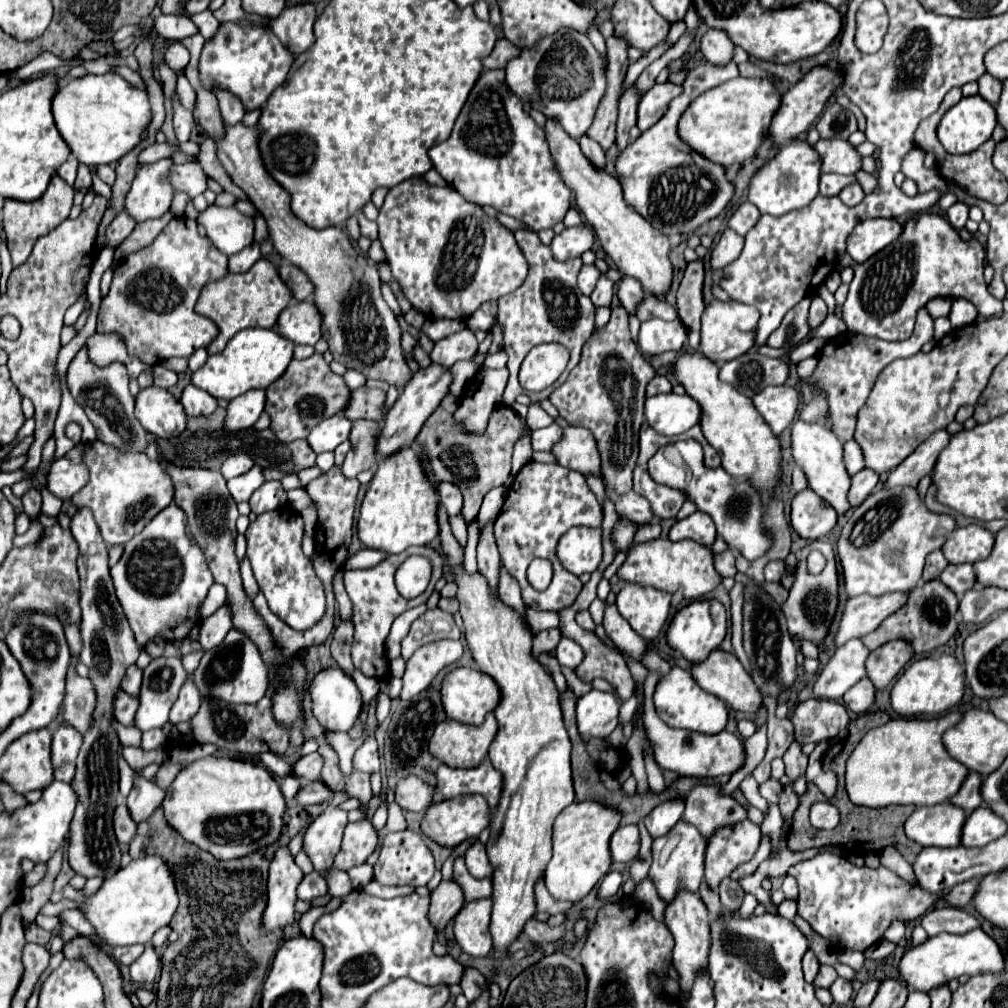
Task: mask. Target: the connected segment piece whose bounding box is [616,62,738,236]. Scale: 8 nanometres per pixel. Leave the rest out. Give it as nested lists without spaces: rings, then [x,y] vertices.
[[[734,62],[730,64],[706,64],[688,70],[686,80],[682,82],[682,94],[676,96],[666,114],[646,132],[642,132],[634,142],[630,142],[616,162],[616,176],[622,184],[624,198],[632,204],[640,216],[644,216],[656,230],[662,234],[688,234],[700,228],[704,222],[716,218],[730,198],[734,196],[734,184],[726,178],[726,168],[706,160],[700,152],[694,152],[678,136],[678,120],[682,112],[690,106],[694,98],[702,92],[724,84],[730,78],[738,76]]]

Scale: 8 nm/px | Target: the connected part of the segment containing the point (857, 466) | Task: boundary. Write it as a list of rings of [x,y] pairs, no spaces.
[[[850,440],[844,444],[844,466],[846,472],[850,476],[854,476],[856,472],[860,472],[864,468],[864,458],[862,458],[862,450],[856,444],[856,440]]]

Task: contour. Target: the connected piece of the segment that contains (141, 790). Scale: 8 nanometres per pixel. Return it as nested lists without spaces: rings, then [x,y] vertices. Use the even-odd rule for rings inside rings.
[[[136,776],[134,780],[134,788],[132,792],[128,794],[128,810],[130,810],[130,816],[136,824],[140,822],[146,822],[156,808],[162,806],[162,800],[164,800],[164,790],[158,788],[156,784],[148,782],[148,780],[142,780],[140,776]]]

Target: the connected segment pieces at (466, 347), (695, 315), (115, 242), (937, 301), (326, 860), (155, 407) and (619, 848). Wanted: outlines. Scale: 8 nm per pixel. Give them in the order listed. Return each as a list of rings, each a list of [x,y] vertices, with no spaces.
[[[456,332],[436,342],[434,350],[430,352],[430,358],[434,364],[450,368],[458,360],[472,358],[476,354],[476,348],[478,342],[472,332]]]
[[[700,260],[688,262],[684,278],[678,288],[678,316],[688,330],[700,330],[700,316],[704,312],[702,302],[704,266]]]
[[[120,212],[106,230],[106,248],[118,248],[122,240],[134,230],[134,226],[134,220],[126,212]]]
[[[934,298],[930,300],[930,304],[926,304],[926,310],[938,318],[938,316],[948,316],[948,310],[950,310],[950,298]]]
[[[328,806],[306,830],[304,834],[304,846],[302,850],[308,854],[310,862],[314,864],[314,870],[322,874],[324,878],[328,876],[328,870],[334,866],[334,856],[340,848],[342,842],[342,832],[346,828],[346,812]]]
[[[144,388],[136,396],[138,422],[158,438],[178,436],[186,428],[186,414],[182,404],[164,388]]]
[[[634,824],[620,826],[610,838],[610,854],[614,862],[634,860],[638,856],[638,850],[640,850],[640,836]]]

